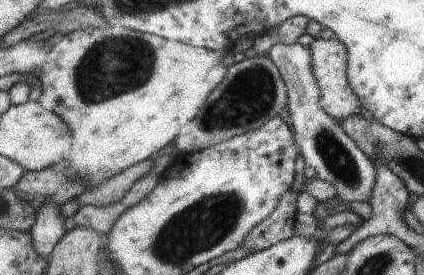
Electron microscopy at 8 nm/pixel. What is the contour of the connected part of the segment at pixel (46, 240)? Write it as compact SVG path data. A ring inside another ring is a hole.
M49 204L38 211L37 225L33 230L35 249L45 259L50 259L62 239L67 235L65 220L59 204Z

